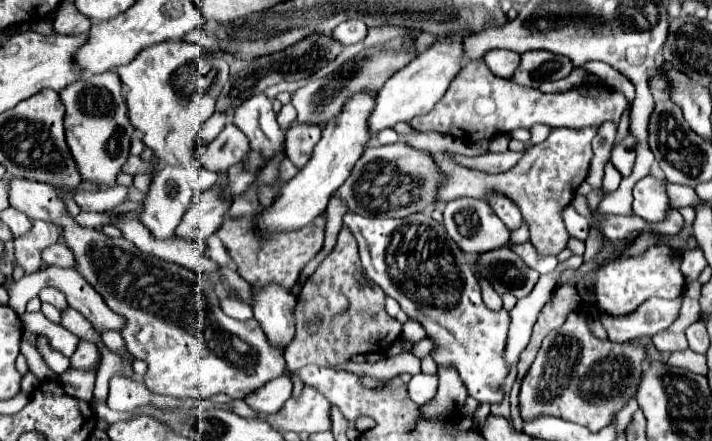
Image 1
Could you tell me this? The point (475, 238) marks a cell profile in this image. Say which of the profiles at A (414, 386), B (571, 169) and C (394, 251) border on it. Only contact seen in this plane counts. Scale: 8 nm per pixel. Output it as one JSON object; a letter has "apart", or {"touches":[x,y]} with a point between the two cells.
{"A":"apart","B":{"touches":[463,196]},"C":{"touches":[454,240]}}

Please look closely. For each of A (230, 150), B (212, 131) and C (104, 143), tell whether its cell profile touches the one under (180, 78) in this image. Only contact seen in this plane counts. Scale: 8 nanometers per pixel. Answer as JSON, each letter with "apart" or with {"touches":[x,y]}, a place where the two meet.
{"A":{"touches":[199,155]},"B":{"touches":[201,130]},"C":{"touches":[129,117]}}

